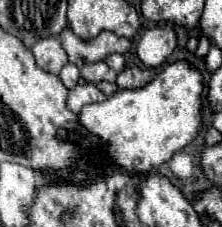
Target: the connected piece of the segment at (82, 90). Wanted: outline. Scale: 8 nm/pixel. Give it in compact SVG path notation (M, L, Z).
M78 84L68 94L68 108L78 114L82 110L82 106L92 104L92 102L102 102L104 98L106 96L94 84Z

